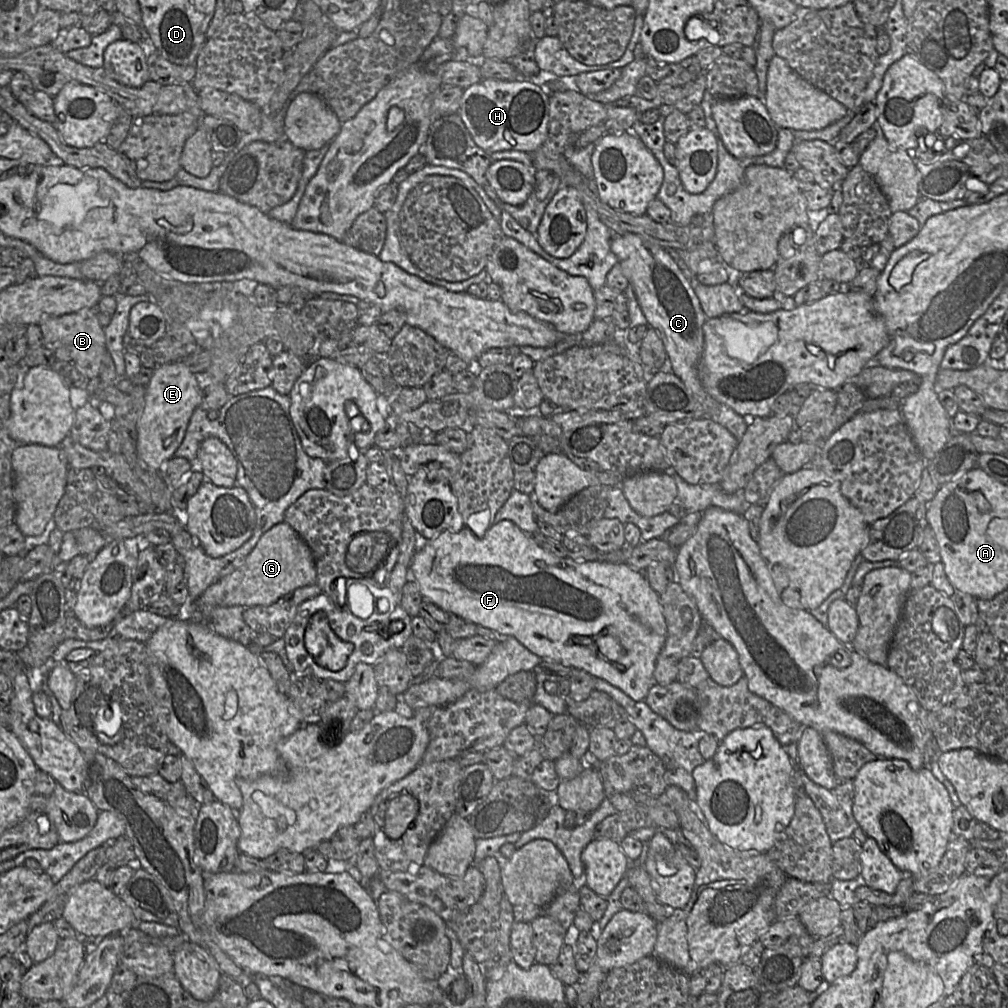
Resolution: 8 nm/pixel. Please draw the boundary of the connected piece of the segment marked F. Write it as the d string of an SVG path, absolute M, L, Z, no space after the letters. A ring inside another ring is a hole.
M509 520L493 523L482 538L478 538L467 526L458 532L443 531L438 537L428 540L422 549L415 552L411 563L411 578L418 584L424 599L435 603L449 614L455 614L477 626L492 629L499 636L513 636L542 660L551 660L572 669L583 670L591 676L601 678L619 688L635 701L645 700L650 687L655 684L656 660L667 636L667 626L662 607L659 604L659 594L652 589L638 570L631 568L627 563L573 560L570 557L560 558L545 551L536 544L531 536L532 533L524 533ZM576 635L582 636L576 637L576 641L573 642L571 638Z

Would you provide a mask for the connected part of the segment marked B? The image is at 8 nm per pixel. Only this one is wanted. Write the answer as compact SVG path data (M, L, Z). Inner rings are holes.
M97 306L77 312L45 318L39 325L43 334L43 347L50 350L57 360L74 364L87 379L99 377L106 349L104 328L96 313Z

